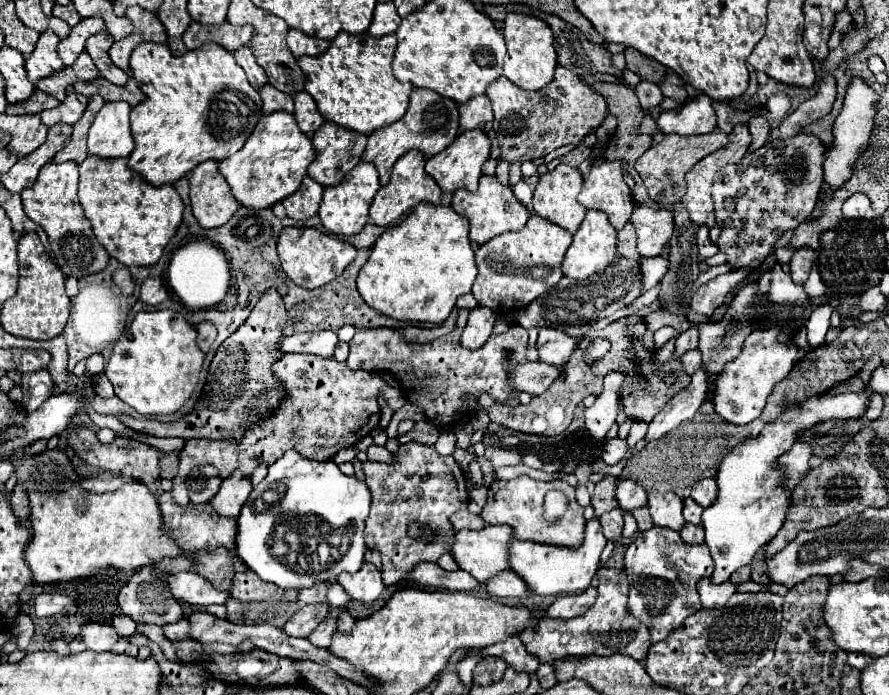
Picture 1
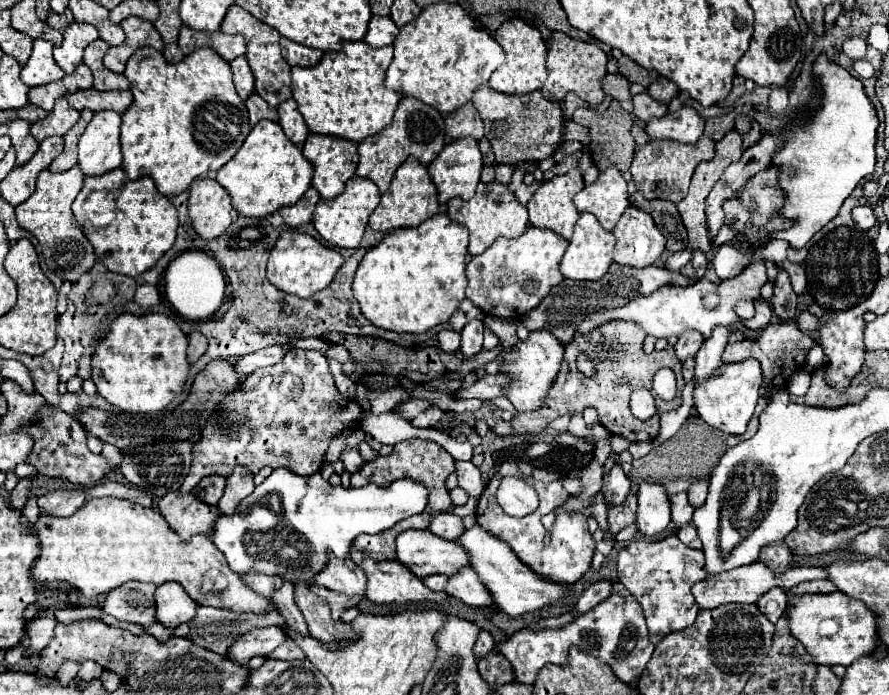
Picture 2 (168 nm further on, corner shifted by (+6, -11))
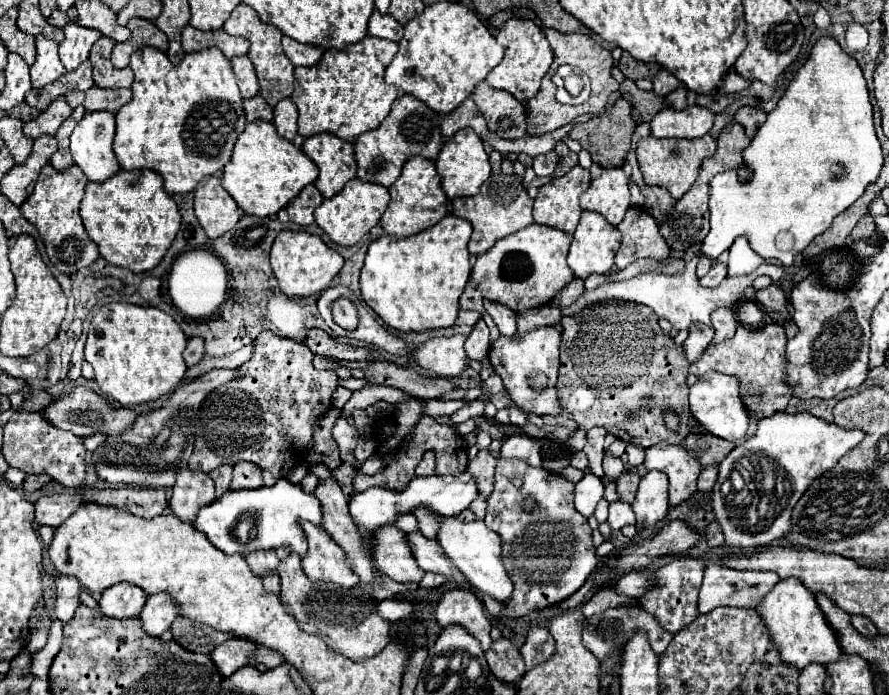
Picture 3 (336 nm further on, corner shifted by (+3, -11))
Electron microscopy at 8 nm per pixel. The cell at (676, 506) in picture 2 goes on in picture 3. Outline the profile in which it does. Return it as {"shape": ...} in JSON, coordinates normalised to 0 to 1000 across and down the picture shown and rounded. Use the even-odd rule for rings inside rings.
{"shape":[[[740,637],[727,646],[727,675],[738,675],[751,683],[751,718],[763,727],[783,709],[783,689],[790,678],[785,658],[769,640]]]}

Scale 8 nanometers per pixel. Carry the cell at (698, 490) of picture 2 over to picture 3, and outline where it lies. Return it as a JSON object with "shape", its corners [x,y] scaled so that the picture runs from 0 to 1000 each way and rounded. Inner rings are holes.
{"shape":[[[803,669],[792,672],[787,686],[785,686],[785,706],[787,709],[796,709],[803,701],[805,689],[808,689],[808,672],[803,672]]]}

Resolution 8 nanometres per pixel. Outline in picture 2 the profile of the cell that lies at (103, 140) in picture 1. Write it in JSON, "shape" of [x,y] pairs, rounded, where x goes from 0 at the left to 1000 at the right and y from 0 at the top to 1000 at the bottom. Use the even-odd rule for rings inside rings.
{"shape":[[[111,160],[89,203],[89,240],[96,252],[116,252],[136,240],[134,183],[138,168],[129,160]]]}

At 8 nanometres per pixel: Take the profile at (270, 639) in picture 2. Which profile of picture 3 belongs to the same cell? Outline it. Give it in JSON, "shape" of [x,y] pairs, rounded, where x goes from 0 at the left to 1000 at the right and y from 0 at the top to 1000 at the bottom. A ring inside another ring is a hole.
{"shape":[[[256,919],[236,937],[236,948],[241,957],[245,957],[250,974],[259,974],[265,963],[279,954],[279,945],[286,934],[288,928],[277,919]]]}

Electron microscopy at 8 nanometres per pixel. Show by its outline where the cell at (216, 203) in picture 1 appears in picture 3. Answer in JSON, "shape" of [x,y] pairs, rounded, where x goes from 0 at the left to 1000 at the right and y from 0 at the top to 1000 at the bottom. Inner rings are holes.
{"shape":[[[245,252],[229,255],[223,263],[218,275],[218,304],[236,344],[250,341],[270,315],[268,295],[259,283],[259,278],[250,269]]]}

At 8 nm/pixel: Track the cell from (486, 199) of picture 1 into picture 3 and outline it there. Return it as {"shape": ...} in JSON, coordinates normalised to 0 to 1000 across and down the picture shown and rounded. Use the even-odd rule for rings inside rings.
{"shape":[[[551,252],[551,258],[540,269],[540,278],[533,283],[517,283],[508,289],[508,304],[511,309],[526,315],[533,327],[529,350],[526,350],[526,361],[531,367],[542,367],[547,364],[560,344],[580,335],[589,327],[594,327],[601,315],[598,315],[598,295],[601,286],[594,281],[592,269],[587,266],[587,260],[580,252]]]}

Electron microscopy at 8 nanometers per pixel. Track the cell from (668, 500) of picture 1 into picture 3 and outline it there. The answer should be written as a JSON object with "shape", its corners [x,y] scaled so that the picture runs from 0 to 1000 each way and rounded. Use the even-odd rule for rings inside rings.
{"shape":[[[729,678],[715,706],[711,735],[727,761],[738,758],[751,735],[751,686],[742,678]]]}

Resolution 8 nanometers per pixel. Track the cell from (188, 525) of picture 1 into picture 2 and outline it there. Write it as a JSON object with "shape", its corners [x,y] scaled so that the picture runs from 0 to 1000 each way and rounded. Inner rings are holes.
{"shape":[[[201,706],[188,709],[179,718],[179,738],[201,767],[204,778],[213,778],[219,770],[237,773],[237,755],[246,747],[246,732],[224,721],[217,712],[204,712]]]}

